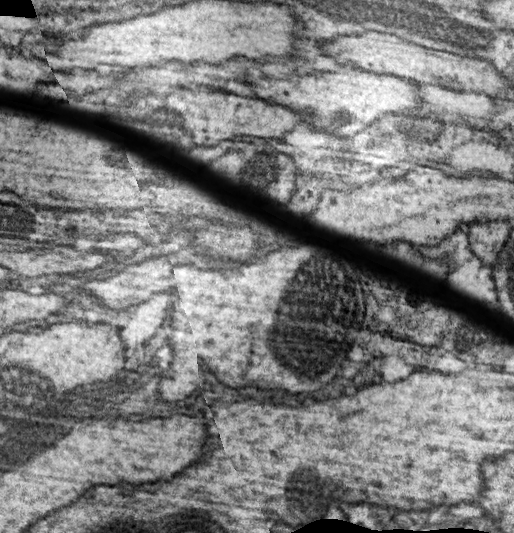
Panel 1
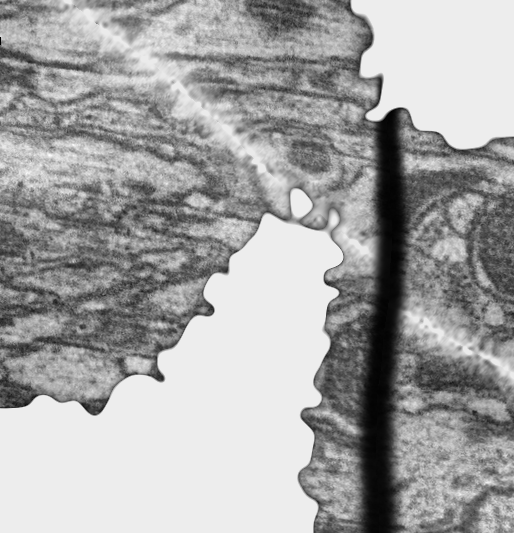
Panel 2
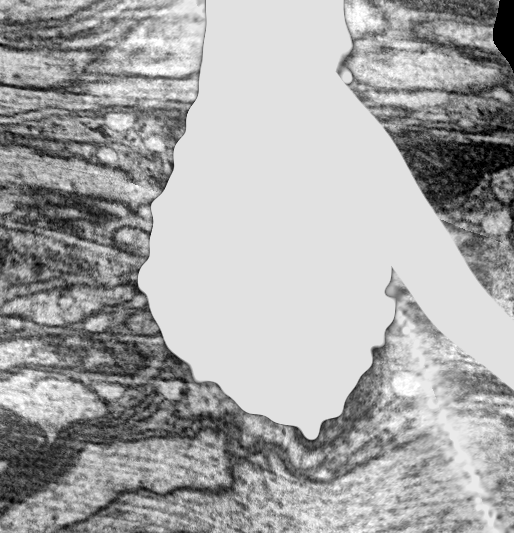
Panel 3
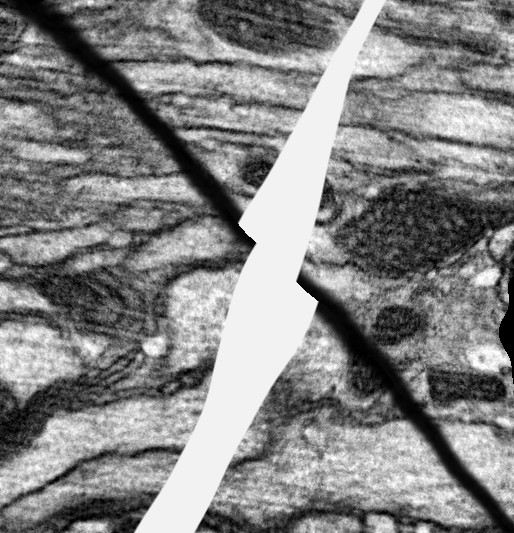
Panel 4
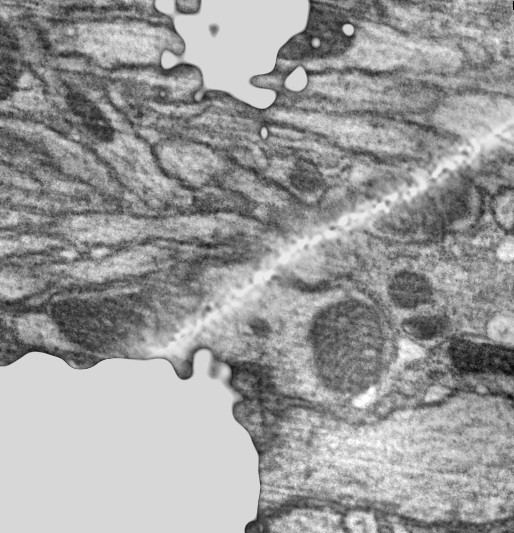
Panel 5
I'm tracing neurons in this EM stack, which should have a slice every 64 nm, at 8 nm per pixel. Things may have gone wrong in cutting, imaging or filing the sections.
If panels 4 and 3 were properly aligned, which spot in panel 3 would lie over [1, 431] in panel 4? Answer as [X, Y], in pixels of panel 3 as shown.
[39, 464]

